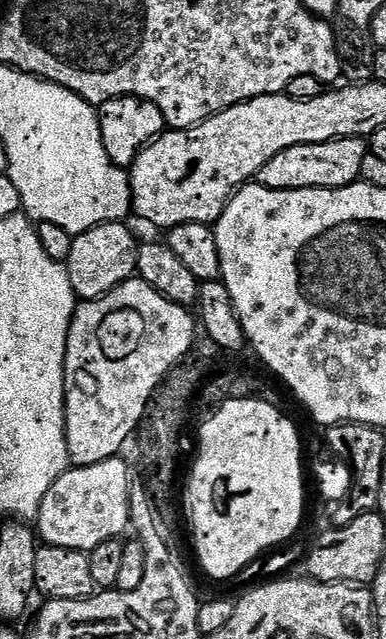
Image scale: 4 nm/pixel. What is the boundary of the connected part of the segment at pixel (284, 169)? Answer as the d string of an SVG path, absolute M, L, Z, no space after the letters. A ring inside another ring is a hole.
M336 137L323 143L287 147L258 171L255 181L268 189L342 189L360 178L366 152L364 137Z

